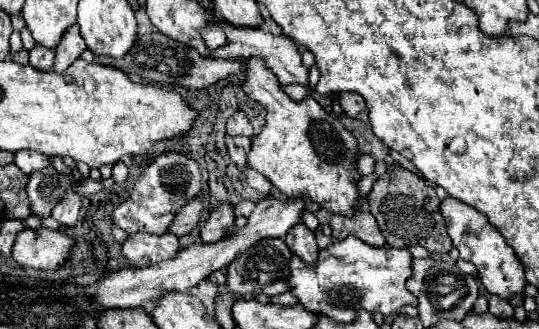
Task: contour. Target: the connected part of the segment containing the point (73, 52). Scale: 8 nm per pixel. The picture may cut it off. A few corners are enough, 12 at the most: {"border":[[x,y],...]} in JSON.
{"border":[[71,26],[55,48],[57,74],[85,50],[79,26]]}

